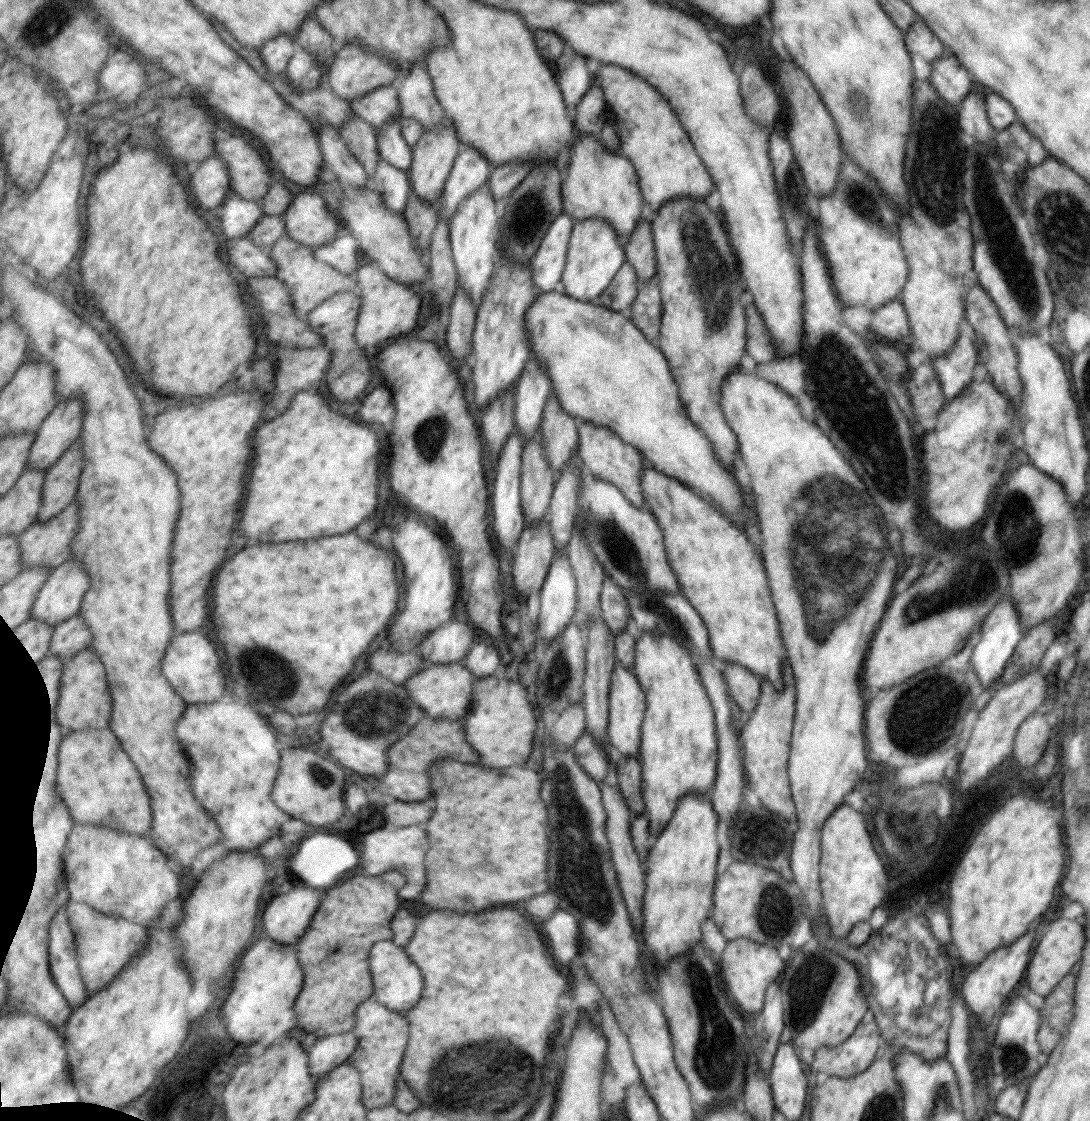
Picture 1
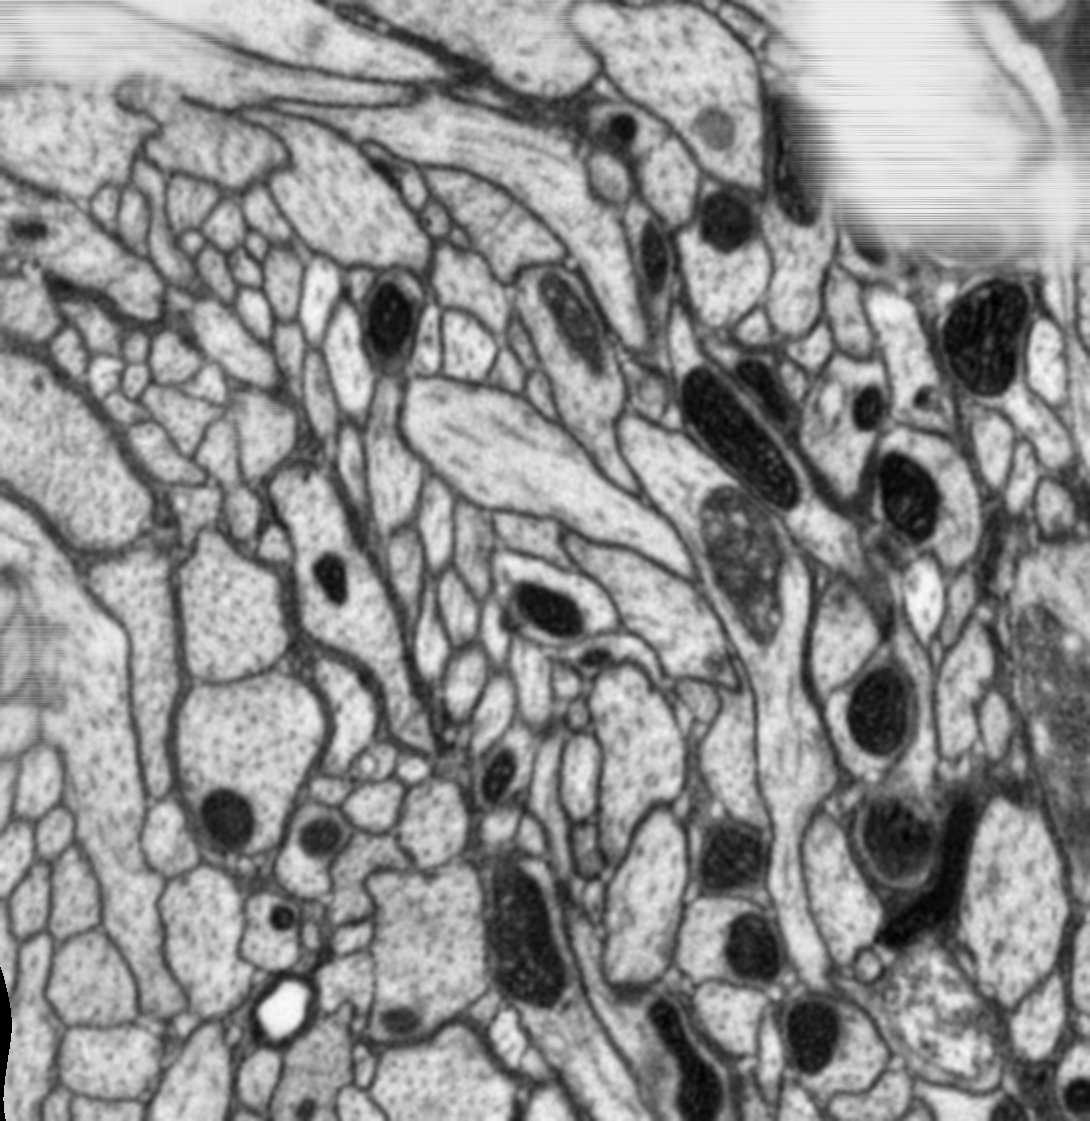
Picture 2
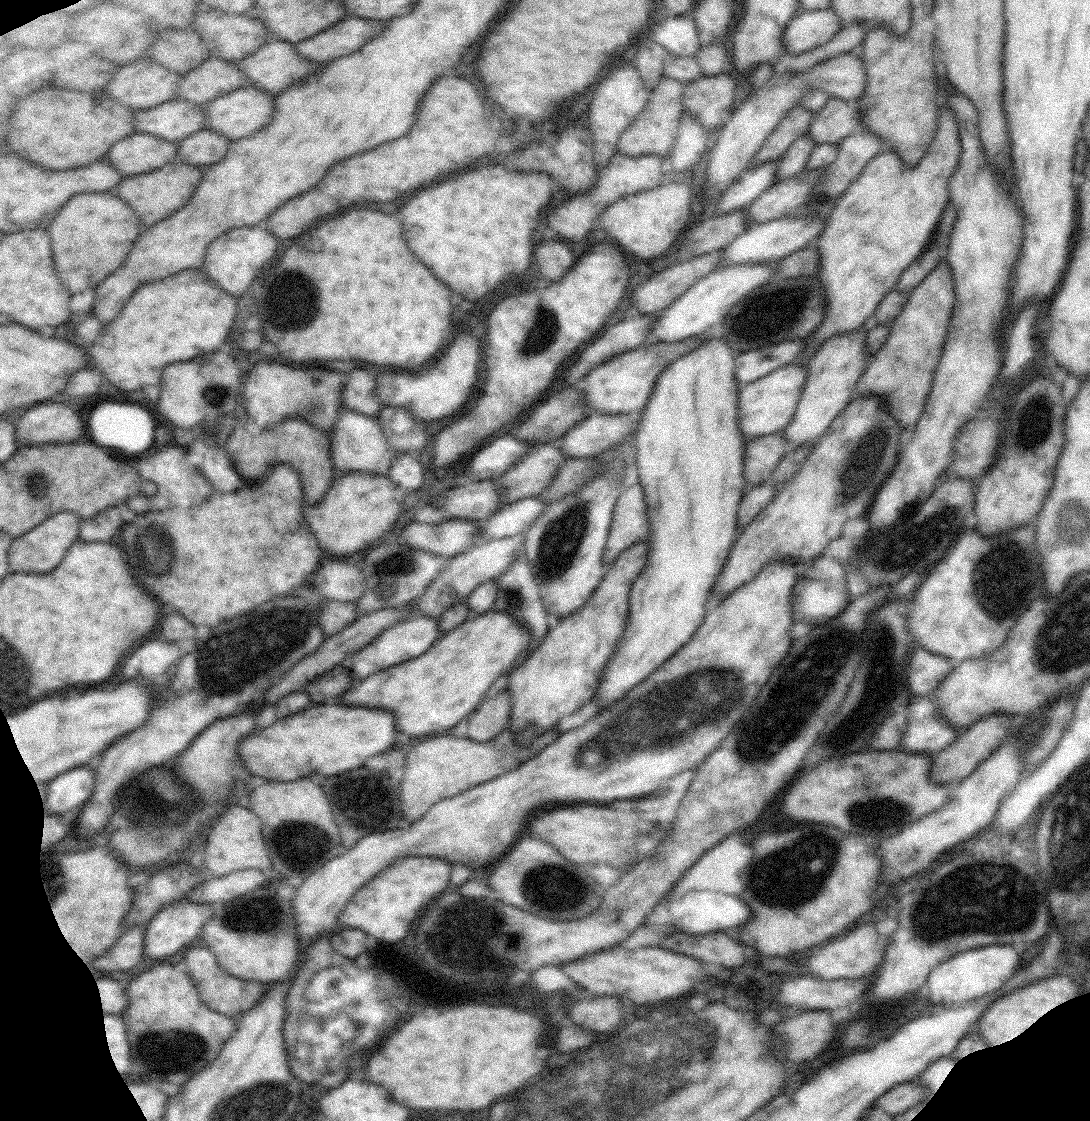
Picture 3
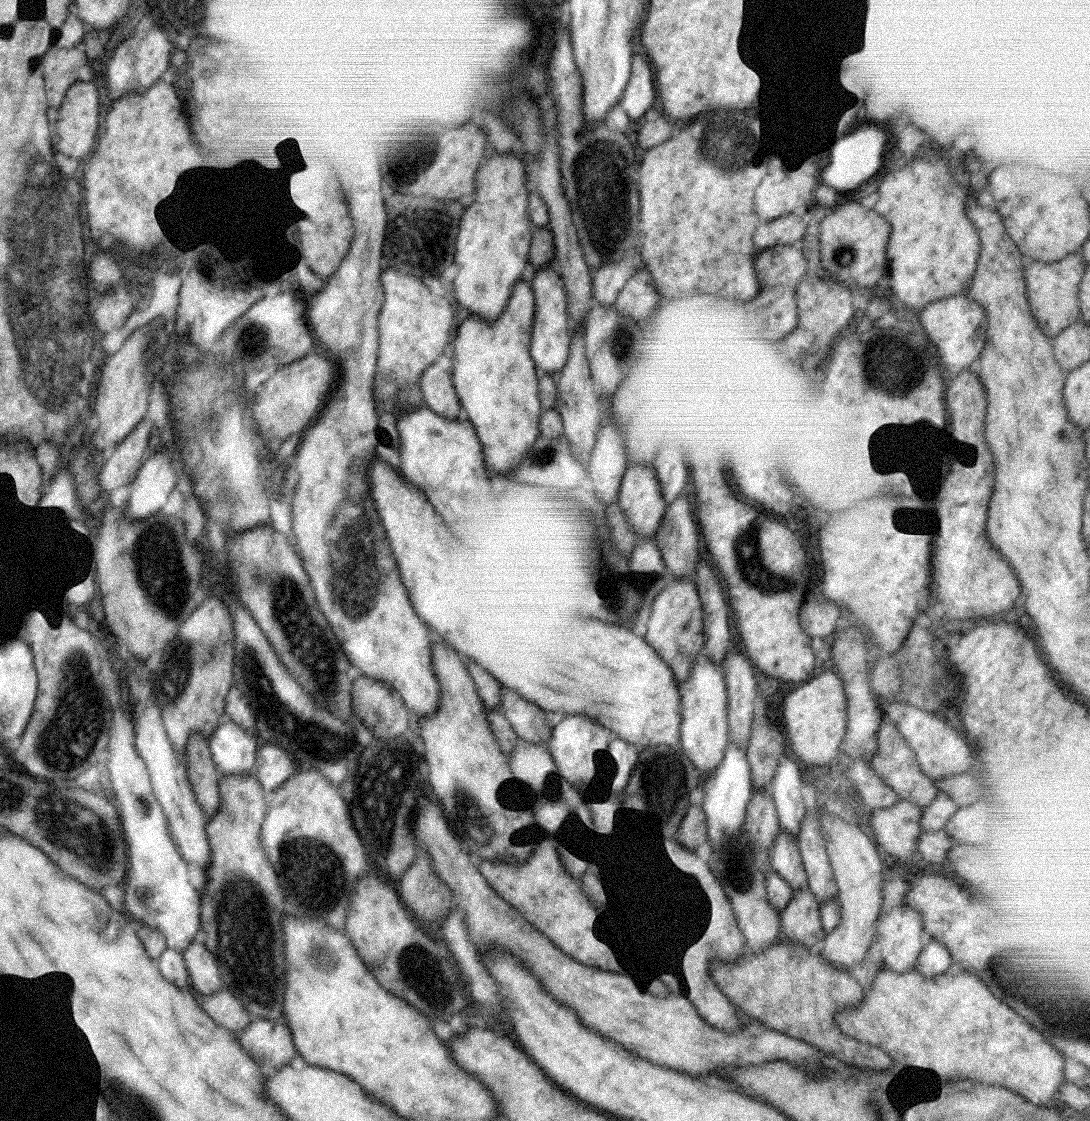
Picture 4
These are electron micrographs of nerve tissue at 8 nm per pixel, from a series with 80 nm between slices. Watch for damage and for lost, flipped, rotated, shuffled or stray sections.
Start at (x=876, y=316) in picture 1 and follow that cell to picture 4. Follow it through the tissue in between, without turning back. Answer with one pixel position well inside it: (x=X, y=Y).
(x=275, y=765)

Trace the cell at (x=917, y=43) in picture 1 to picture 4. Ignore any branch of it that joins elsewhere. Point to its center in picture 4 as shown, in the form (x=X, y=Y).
(x=224, y=1007)

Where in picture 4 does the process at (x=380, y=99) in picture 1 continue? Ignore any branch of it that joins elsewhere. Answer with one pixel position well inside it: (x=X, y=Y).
(x=800, y=921)

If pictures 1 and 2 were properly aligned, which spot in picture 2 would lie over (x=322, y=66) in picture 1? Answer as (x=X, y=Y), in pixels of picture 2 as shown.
(x=153, y=192)

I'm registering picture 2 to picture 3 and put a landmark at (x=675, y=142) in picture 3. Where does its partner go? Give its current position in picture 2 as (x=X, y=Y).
(x=195, y=400)

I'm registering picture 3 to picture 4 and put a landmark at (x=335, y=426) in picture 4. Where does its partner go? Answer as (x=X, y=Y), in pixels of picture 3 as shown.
(x=578, y=777)

